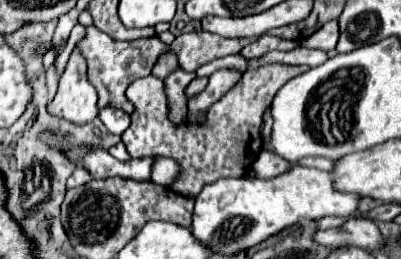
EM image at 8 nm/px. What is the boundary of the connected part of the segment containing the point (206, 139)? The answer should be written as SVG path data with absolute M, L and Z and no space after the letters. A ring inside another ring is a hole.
M264 65L256 71L246 71L240 81L220 97L208 111L204 125L180 125L174 127L168 121L168 97L164 93L162 79L148 75L136 79L126 97L134 105L132 125L124 131L122 141L132 157L148 155L170 155L182 165L180 179L172 185L180 195L196 195L206 183L212 183L222 177L242 177L248 167L254 163L262 149L262 115L270 107L276 91L288 83L292 77L308 71L308 65Z

